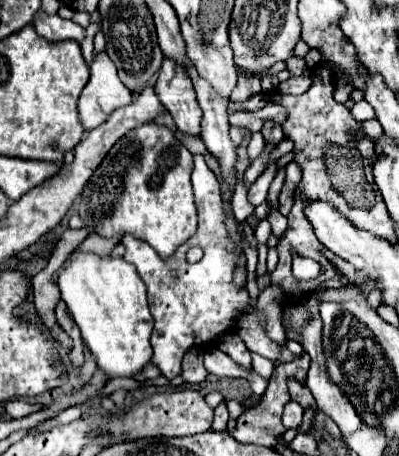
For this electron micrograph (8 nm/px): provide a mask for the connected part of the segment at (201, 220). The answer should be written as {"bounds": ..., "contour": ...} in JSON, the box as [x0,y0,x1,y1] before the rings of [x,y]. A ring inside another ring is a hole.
{"bounds":[122,155,266,379],"contour":[[[194,155],[194,171],[192,185],[198,207],[198,231],[174,251],[174,257],[162,261],[146,245],[146,241],[138,241],[136,237],[122,237],[126,245],[124,259],[136,265],[142,281],[148,287],[148,303],[152,317],[156,321],[152,331],[152,349],[154,355],[150,359],[152,365],[158,365],[160,373],[166,379],[180,375],[182,357],[190,349],[212,349],[218,341],[236,329],[236,321],[244,313],[254,313],[260,317],[262,327],[266,327],[266,313],[256,307],[256,299],[252,299],[246,287],[238,289],[234,285],[234,245],[230,245],[230,237],[226,237],[226,223],[222,221],[222,195],[216,175],[210,171],[202,155]],[[190,247],[202,247],[202,261],[190,265],[186,261],[186,253]]]}

